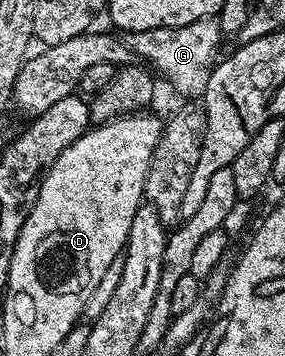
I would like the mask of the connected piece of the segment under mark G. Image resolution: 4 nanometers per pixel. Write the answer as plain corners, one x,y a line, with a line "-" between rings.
207,17
198,19
186,27
177,29
154,27
142,33
144,37
136,37
136,41
132,41
132,45
140,49
136,57
145,62
150,61
148,63
158,73
159,71
164,73
165,79
184,96
184,99
203,98
210,66
217,60
216,48
219,47
220,40
222,40
219,20
216,17

